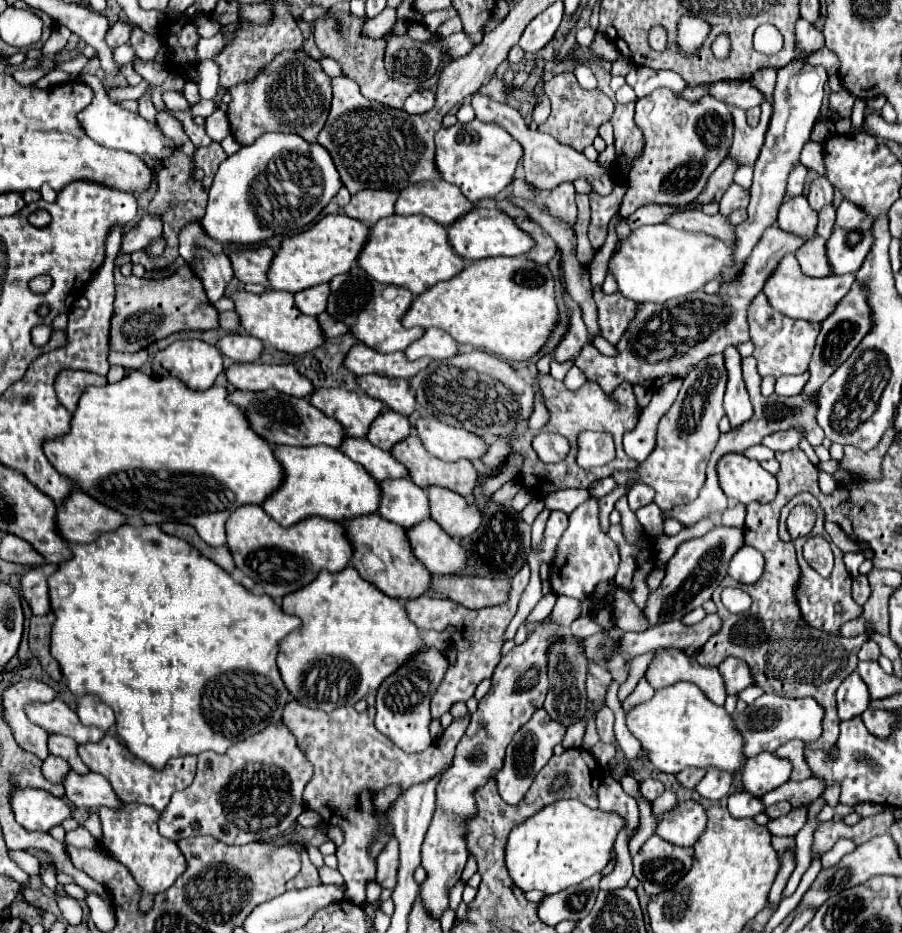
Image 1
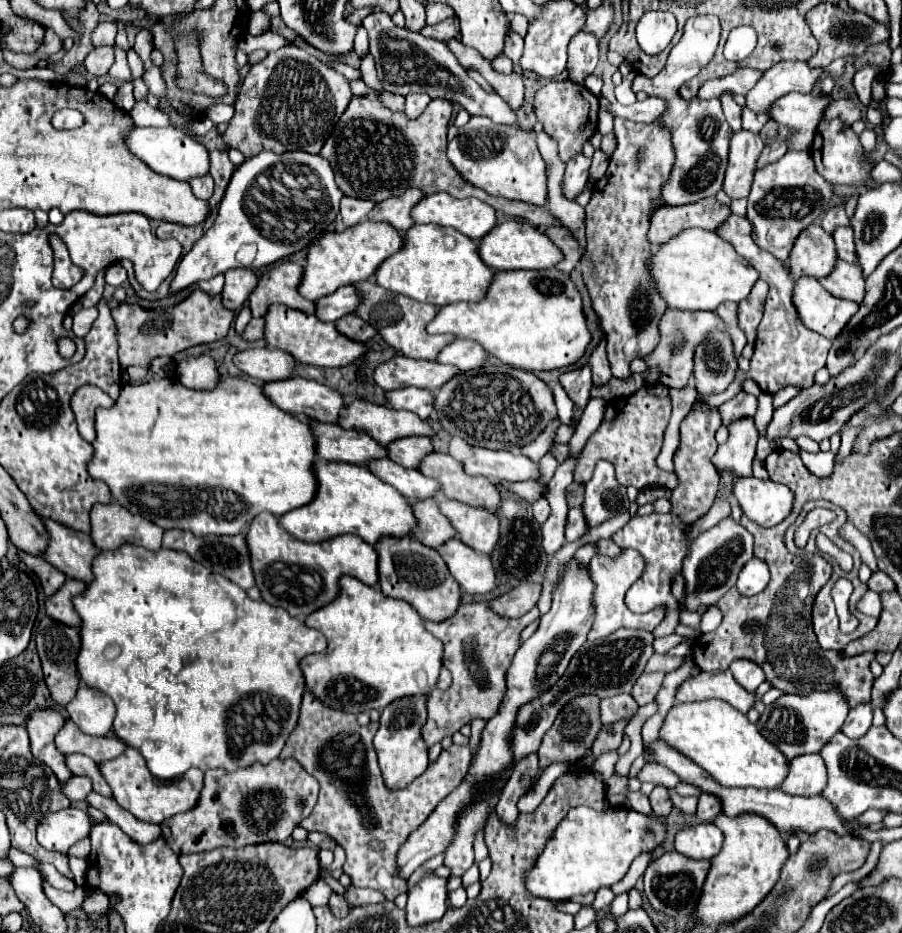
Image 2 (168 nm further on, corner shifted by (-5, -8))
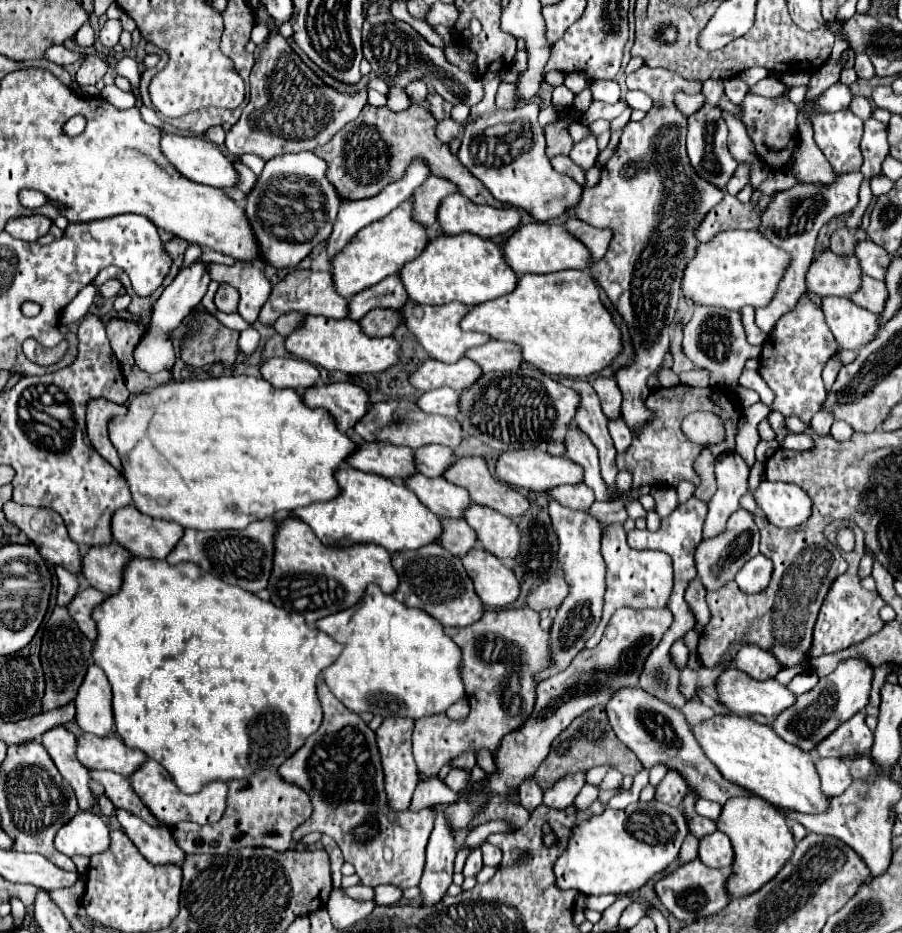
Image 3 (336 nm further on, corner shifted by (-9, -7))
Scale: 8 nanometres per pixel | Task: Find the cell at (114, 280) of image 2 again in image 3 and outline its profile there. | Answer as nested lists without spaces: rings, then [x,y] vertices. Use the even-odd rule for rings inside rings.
[[[110,279],[110,281],[106,281],[106,283],[100,287],[100,293],[102,293],[104,299],[116,297],[116,295],[120,295],[120,291],[122,291],[122,285],[120,285],[120,281],[116,281],[116,279]]]

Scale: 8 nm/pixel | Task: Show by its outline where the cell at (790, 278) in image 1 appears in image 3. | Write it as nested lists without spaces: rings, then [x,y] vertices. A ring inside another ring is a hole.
[[[826,297],[822,301],[822,311],[840,349],[858,351],[876,339],[880,331],[878,315],[854,305],[846,297]]]

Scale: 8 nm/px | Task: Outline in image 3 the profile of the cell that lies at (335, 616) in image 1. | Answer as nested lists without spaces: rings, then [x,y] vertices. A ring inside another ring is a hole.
[[[370,585],[362,603],[328,615],[316,623],[318,629],[344,645],[334,665],[322,677],[330,691],[350,711],[370,711],[380,717],[420,719],[446,713],[450,705],[466,697],[460,677],[462,653],[444,633],[444,627],[422,609],[398,603],[394,595]]]

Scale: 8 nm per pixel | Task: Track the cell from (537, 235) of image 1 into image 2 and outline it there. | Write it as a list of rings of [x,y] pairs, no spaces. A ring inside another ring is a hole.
[[[550,226],[550,228],[544,230],[544,234],[562,250],[564,258],[556,264],[556,268],[558,268],[560,272],[566,272],[566,274],[568,274],[568,272],[578,264],[578,260],[580,260],[580,256],[582,256],[578,242],[572,238],[570,232],[566,232],[566,228]]]

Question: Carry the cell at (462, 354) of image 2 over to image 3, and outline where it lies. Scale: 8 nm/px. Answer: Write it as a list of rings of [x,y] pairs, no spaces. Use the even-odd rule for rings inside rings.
[[[490,339],[486,345],[470,349],[466,357],[478,363],[484,373],[512,371],[524,363],[522,351],[516,343],[504,343],[504,341],[494,341],[494,339]]]

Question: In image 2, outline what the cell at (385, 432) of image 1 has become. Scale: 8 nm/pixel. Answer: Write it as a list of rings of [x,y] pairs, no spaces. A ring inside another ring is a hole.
[[[408,436],[402,440],[394,440],[386,446],[386,452],[390,452],[390,460],[404,468],[416,468],[420,460],[432,452],[432,442],[428,436]]]

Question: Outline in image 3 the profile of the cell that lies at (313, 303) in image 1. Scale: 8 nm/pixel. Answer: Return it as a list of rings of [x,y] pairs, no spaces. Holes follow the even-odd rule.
[[[390,275],[382,279],[378,285],[368,287],[366,291],[354,295],[350,299],[350,319],[360,321],[368,311],[378,307],[402,309],[402,303],[408,303],[410,297],[400,281],[400,275]]]

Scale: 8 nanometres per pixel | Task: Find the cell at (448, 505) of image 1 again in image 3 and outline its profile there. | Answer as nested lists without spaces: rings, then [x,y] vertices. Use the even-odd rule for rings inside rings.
[[[472,503],[472,507],[468,507],[464,519],[478,533],[480,545],[488,553],[496,555],[498,559],[518,557],[520,531],[518,531],[518,525],[510,517],[506,517],[490,507]]]

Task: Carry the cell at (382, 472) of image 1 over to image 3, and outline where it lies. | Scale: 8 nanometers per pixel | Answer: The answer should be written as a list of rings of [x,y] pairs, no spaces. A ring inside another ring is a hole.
[[[418,473],[406,479],[406,487],[412,489],[418,499],[442,519],[464,519],[464,511],[472,503],[466,489],[452,485],[444,477],[428,479]]]

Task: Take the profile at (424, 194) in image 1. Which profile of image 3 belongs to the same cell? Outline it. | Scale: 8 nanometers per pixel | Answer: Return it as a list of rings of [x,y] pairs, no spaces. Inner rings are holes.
[[[460,193],[446,197],[438,209],[438,223],[446,235],[474,233],[484,239],[518,229],[520,217],[516,207],[476,205]]]

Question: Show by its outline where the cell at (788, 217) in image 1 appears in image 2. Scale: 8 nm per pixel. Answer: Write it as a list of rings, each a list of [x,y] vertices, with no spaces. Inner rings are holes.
[[[810,224],[810,228],[806,228],[802,236],[798,236],[788,258],[792,278],[800,278],[804,274],[814,278],[828,276],[834,268],[834,262],[834,240],[820,224]]]

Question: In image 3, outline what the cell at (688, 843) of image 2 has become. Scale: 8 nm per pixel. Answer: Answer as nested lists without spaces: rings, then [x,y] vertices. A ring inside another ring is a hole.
[[[716,831],[708,835],[706,839],[700,839],[700,861],[708,867],[732,867],[734,863],[734,849],[722,831]]]

